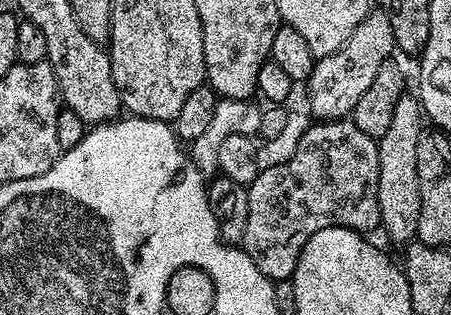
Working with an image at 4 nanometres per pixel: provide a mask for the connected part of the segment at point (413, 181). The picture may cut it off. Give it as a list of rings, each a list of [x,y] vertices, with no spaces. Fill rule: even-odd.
[[[404,92],[397,100],[393,121],[381,136],[379,143],[379,179],[377,180],[377,204],[379,220],[386,228],[392,243],[407,244],[415,238],[417,216],[421,216],[421,192],[417,184],[417,140],[425,129],[423,105],[414,93]]]

